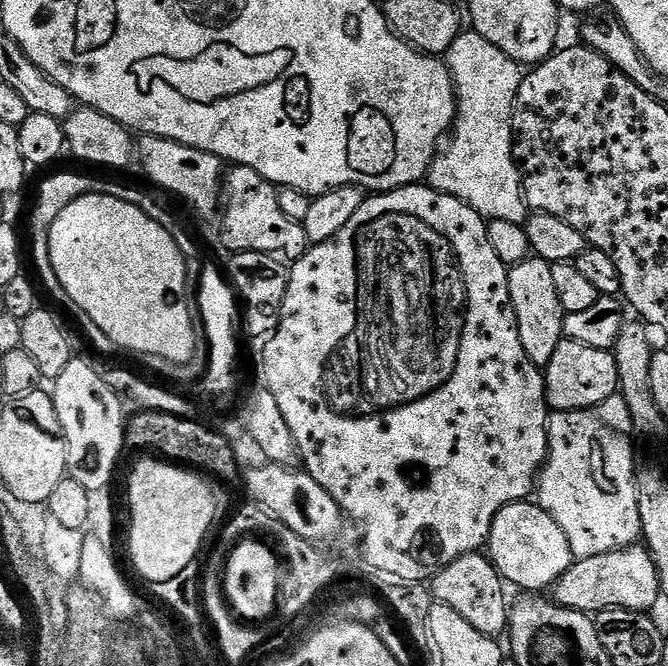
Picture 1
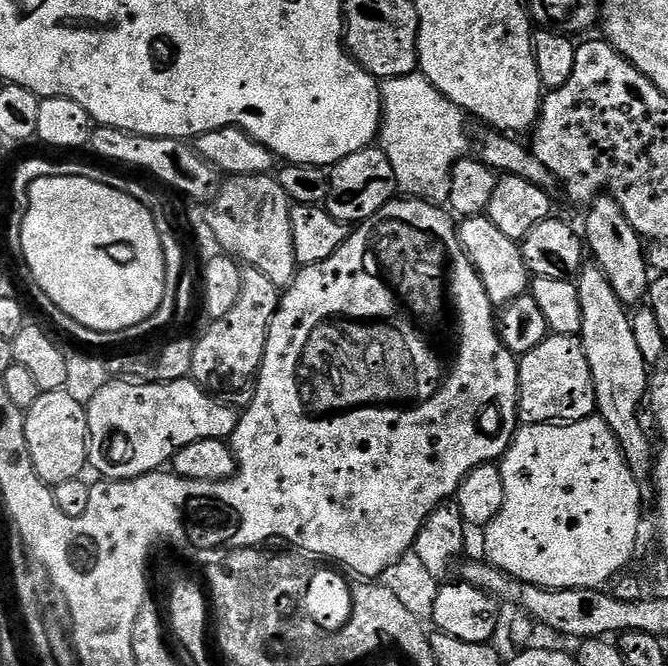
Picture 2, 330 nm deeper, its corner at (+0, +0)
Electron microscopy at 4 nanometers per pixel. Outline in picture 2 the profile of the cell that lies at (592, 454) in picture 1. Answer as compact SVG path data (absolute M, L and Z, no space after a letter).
M587 416L585 420L557 422L554 424L525 424L517 427L512 444L498 464L502 474L504 497L502 510L483 529L484 550L487 563L502 569L506 575L524 584L533 584L539 588L599 588L603 589L609 582L615 581L625 571L636 552L636 539L640 536L640 488L638 478L633 475L630 466L624 461L622 450L606 422L599 416Z

